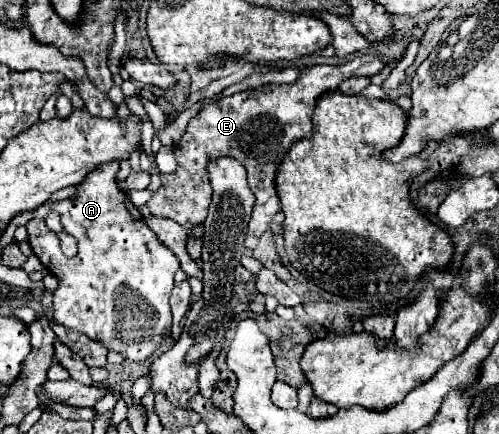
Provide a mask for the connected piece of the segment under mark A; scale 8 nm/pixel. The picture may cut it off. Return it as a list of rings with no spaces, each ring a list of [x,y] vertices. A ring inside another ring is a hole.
[[[119,160],[115,164],[101,164],[85,180],[81,186],[77,186],[77,192],[61,200],[57,204],[43,204],[33,214],[35,218],[27,224],[29,230],[29,244],[41,264],[59,278],[59,286],[53,294],[53,320],[55,324],[63,324],[67,328],[79,330],[87,334],[91,340],[97,340],[105,344],[107,350],[121,352],[127,360],[141,362],[151,358],[159,346],[165,342],[163,330],[171,328],[171,306],[169,296],[173,290],[173,276],[179,270],[179,260],[175,254],[157,240],[157,236],[149,230],[149,226],[143,222],[141,212],[131,204],[129,196],[119,190],[117,186],[117,172],[119,172]],[[47,212],[59,212],[63,228],[77,238],[79,242],[79,254],[75,258],[67,258],[59,248],[59,238],[55,232],[51,232],[45,226]]]

